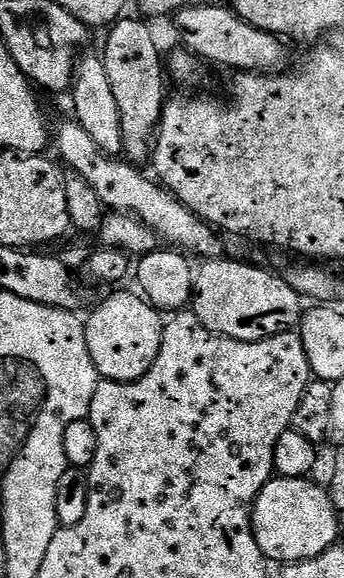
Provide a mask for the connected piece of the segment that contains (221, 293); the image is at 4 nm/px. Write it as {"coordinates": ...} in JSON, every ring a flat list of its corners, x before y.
{"coordinates":[[219,257,207,259,194,272,194,298,192,314,209,331,236,341,260,341,285,331,295,330,301,324,304,314,304,300,288,285,281,274,273,275,262,267,253,267,250,263,237,263,234,259]]}

